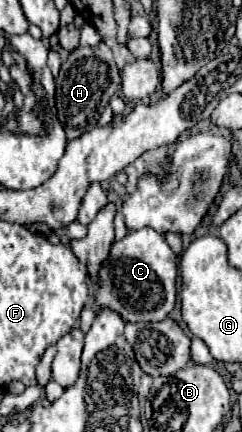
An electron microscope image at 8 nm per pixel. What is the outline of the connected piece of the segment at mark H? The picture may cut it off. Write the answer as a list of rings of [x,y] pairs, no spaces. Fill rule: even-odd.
[[[99,43],[99,47],[79,47],[69,53],[67,61],[61,65],[59,79],[57,79],[57,93],[55,93],[55,107],[57,107],[57,119],[65,129],[67,139],[77,139],[79,135],[91,131],[103,109],[107,107],[109,99],[117,95],[121,85],[121,71],[117,69],[113,61],[113,53],[105,43]]]

